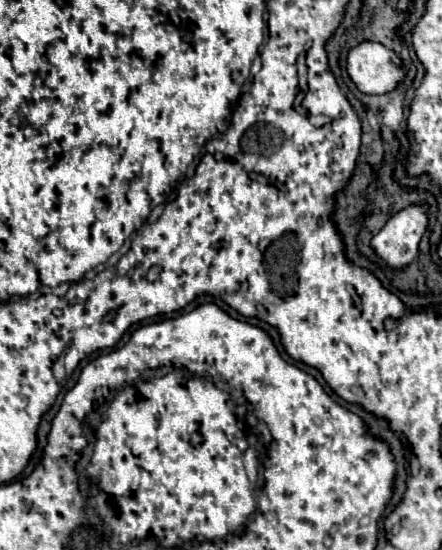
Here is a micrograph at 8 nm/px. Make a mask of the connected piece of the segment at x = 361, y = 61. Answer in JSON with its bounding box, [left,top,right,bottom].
[346,40,404,94]

